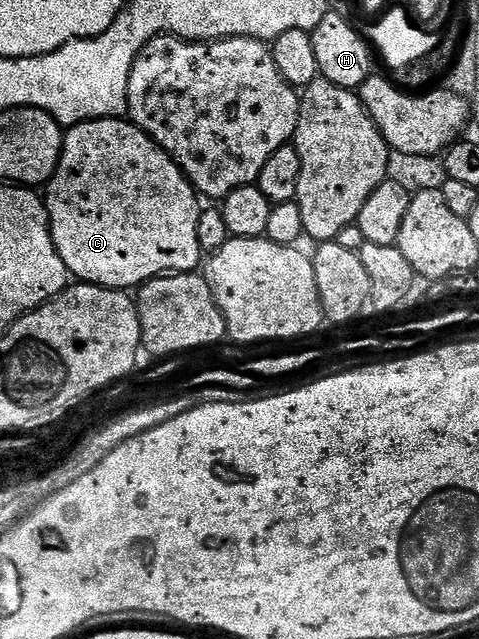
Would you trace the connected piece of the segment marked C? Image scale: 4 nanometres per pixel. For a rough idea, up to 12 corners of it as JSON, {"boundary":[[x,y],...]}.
{"boundary":[[126,118],[66,128],[46,184],[76,280],[194,272],[200,196]]}

